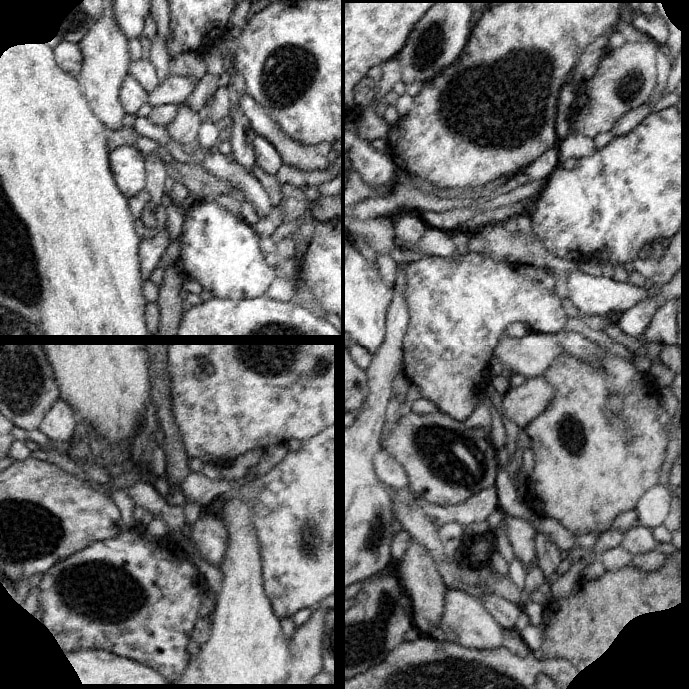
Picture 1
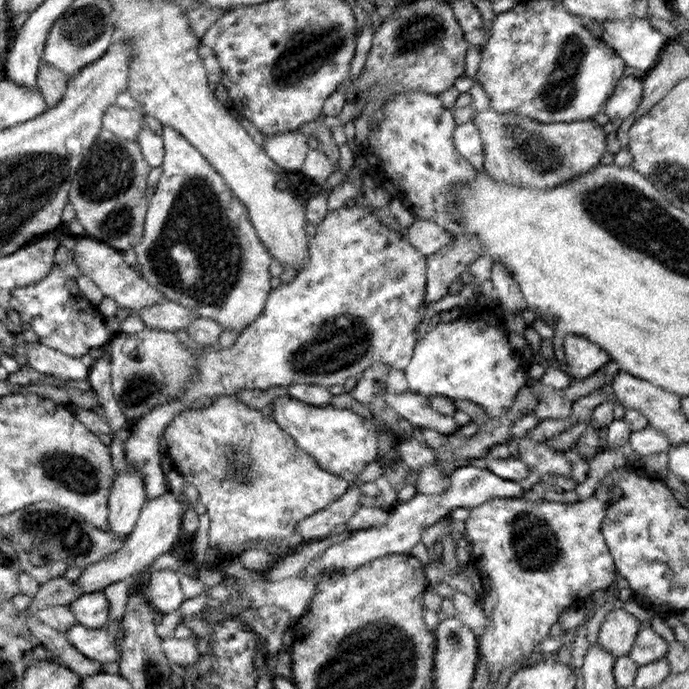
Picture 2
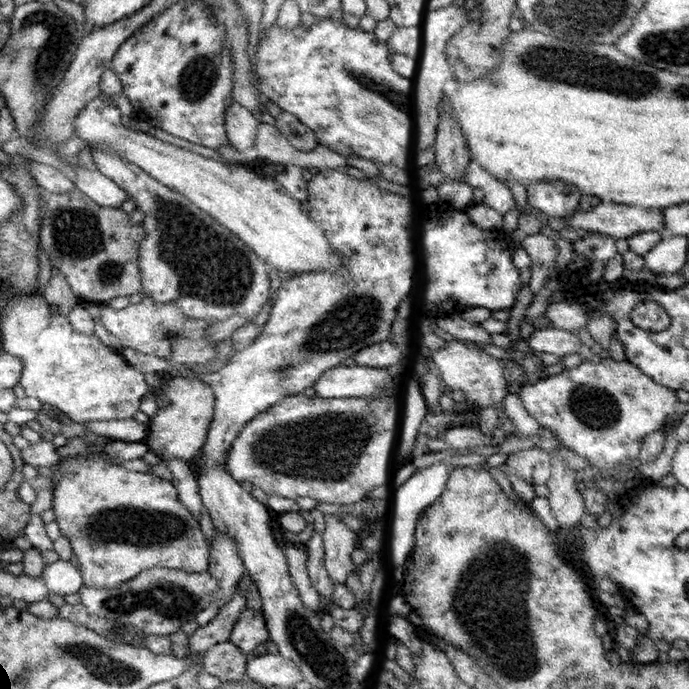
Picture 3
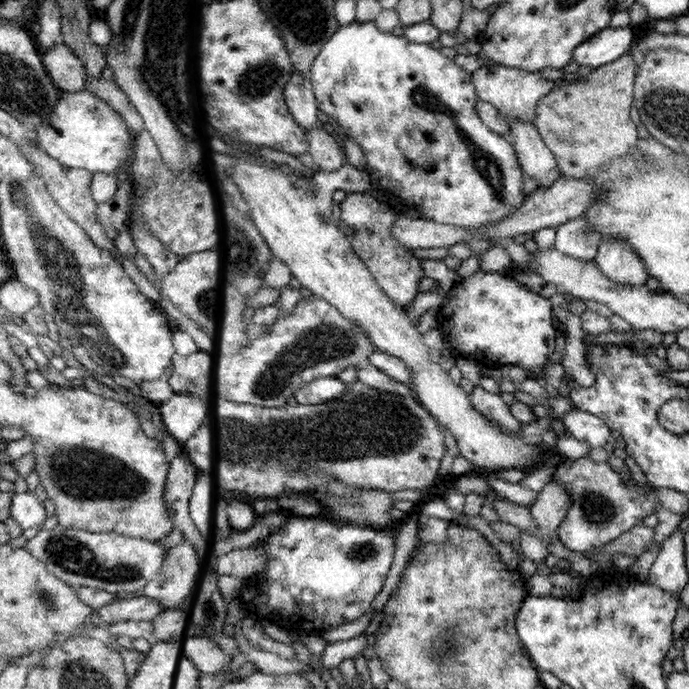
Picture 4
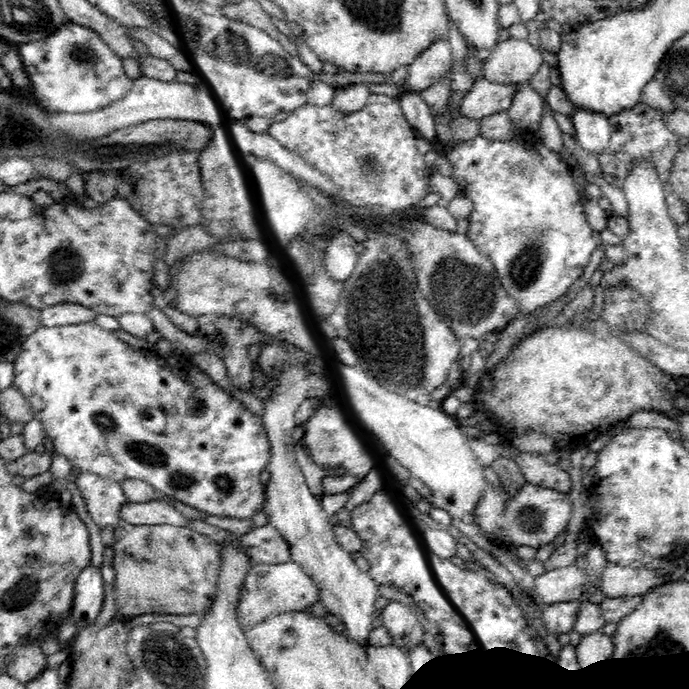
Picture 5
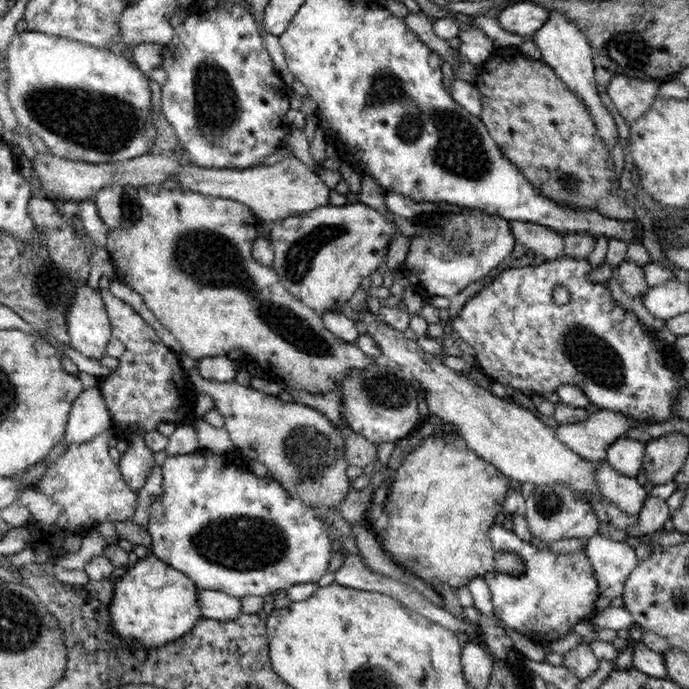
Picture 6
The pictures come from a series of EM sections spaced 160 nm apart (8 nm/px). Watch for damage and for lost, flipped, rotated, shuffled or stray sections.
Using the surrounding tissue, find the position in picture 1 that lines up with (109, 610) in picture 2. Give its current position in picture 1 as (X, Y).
(643, 322)

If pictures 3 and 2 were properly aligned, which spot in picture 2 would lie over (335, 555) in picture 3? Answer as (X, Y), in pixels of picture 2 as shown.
(207, 564)

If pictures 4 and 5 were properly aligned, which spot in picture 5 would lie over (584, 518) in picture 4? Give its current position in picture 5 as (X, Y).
(525, 505)

